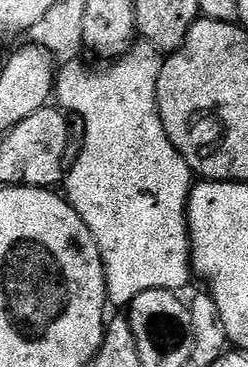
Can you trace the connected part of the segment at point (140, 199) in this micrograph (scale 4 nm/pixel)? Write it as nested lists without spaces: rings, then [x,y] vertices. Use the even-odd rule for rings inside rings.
[[[147,43],[139,44],[133,44],[124,56],[105,64],[105,69],[87,69],[81,63],[65,64],[54,82],[59,108],[69,114],[77,113],[84,120],[84,146],[76,162],[75,157],[71,162],[62,189],[98,243],[109,302],[123,307],[131,306],[142,291],[180,291],[194,277],[192,242],[188,239],[188,195],[192,192],[194,174],[174,143],[170,143],[156,106],[161,58]]]

